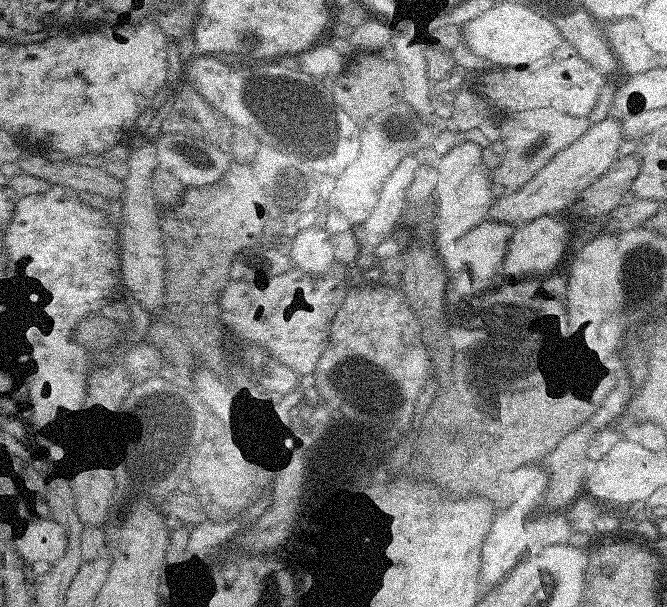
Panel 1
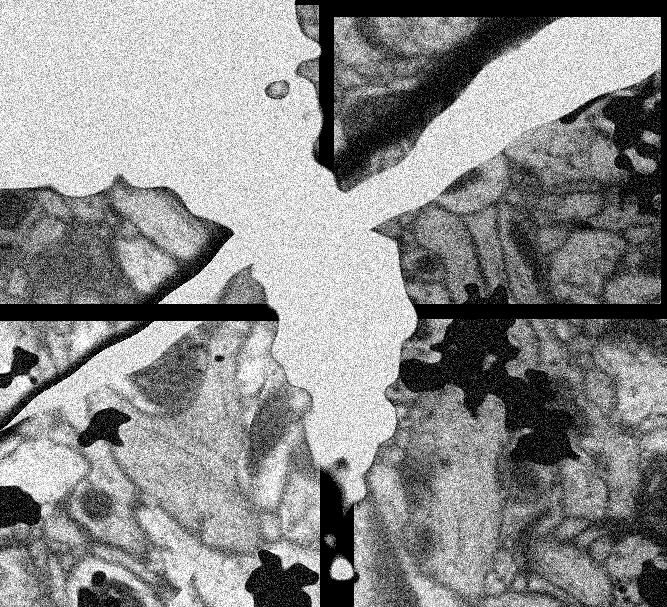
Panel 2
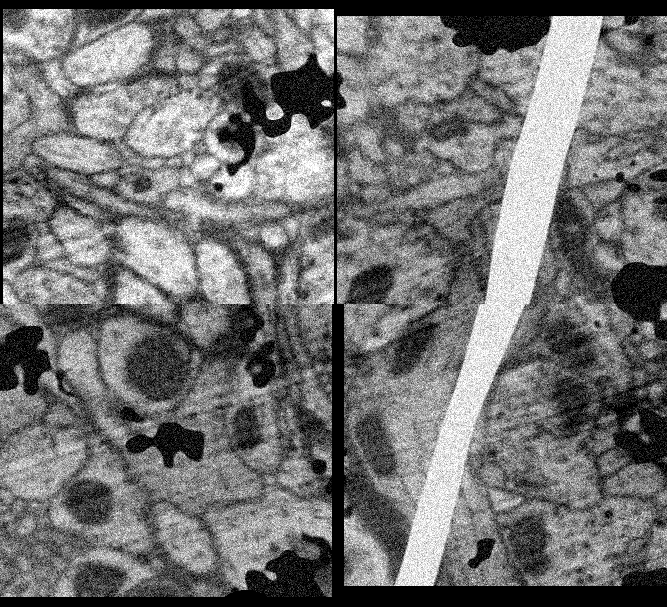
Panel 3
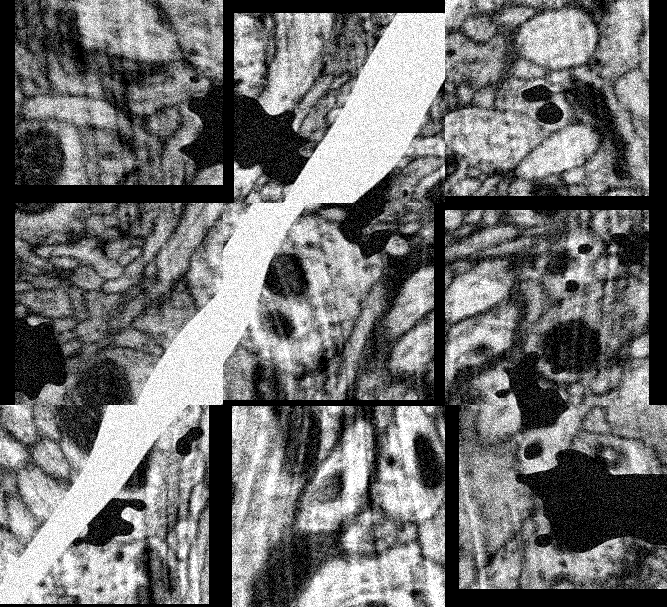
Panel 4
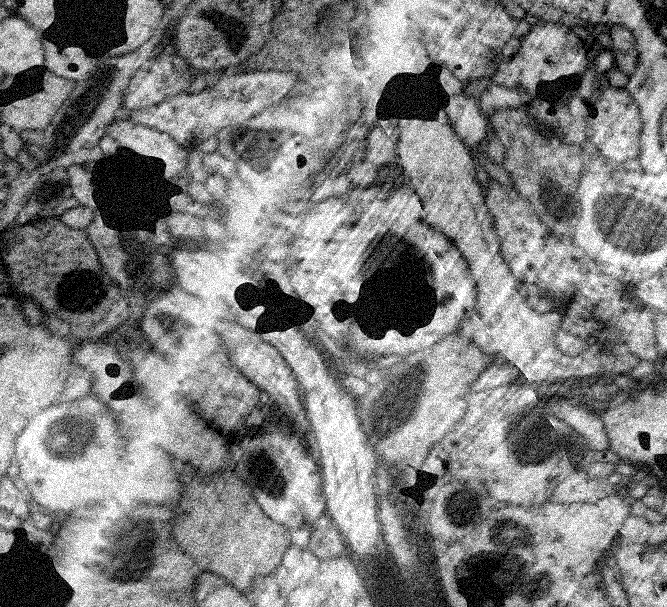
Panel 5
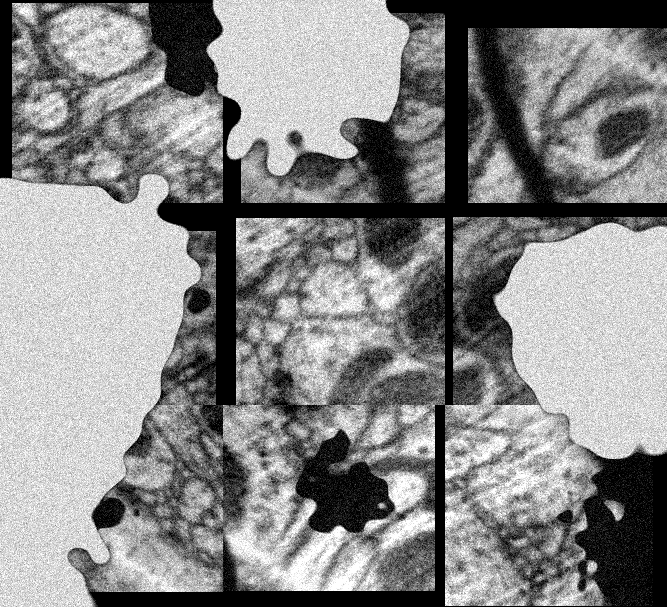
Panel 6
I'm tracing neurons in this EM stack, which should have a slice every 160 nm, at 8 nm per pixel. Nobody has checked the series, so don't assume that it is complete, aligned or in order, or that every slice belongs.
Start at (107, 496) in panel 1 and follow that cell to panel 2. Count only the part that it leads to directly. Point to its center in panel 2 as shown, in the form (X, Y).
(584, 495)

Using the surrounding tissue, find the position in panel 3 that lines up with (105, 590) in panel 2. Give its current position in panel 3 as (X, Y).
(89, 570)

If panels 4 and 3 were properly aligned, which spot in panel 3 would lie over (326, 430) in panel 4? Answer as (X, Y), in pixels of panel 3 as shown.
(350, 406)

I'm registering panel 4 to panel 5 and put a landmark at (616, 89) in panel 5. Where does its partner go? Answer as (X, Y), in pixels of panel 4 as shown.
(42, 25)

